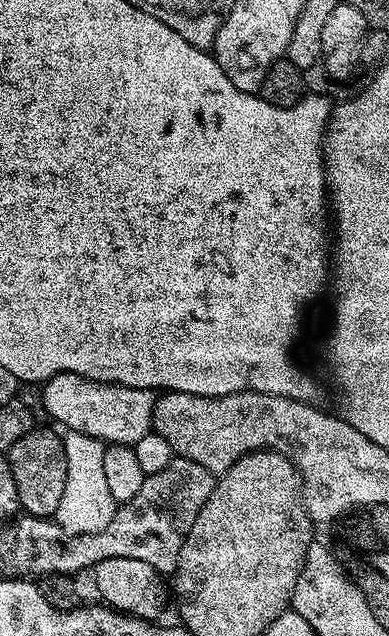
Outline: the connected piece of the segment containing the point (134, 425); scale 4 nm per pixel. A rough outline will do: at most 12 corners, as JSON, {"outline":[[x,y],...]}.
{"outline":[[56,373],[41,384],[59,428],[106,445],[151,434],[153,391]]}

